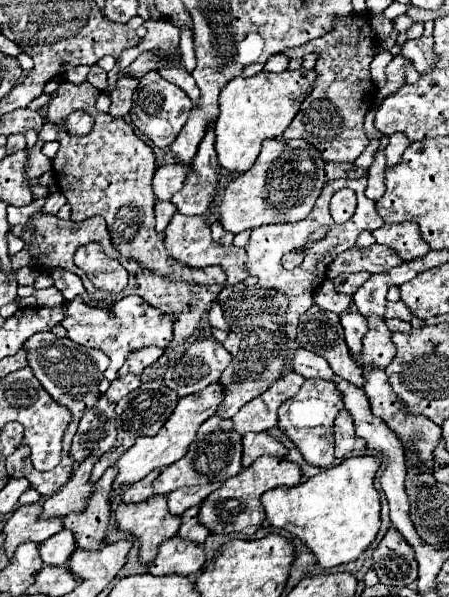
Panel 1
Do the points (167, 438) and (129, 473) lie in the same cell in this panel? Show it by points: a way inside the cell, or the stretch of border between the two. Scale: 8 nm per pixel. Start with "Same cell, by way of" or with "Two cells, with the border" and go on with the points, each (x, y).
Same cell, by way of (149, 458)

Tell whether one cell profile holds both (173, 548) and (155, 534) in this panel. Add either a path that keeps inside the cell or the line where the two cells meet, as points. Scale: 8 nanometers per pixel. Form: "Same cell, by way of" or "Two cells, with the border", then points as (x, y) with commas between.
Two cells, with the border (147, 566), (157, 557), (159, 546), (169, 540), (169, 538), (178, 535)

